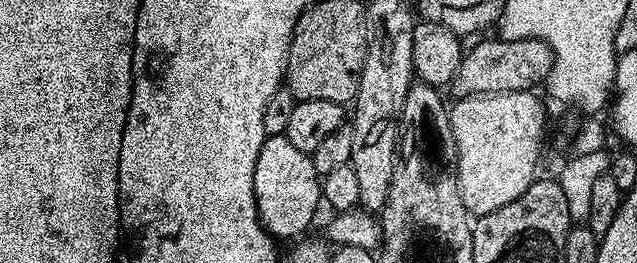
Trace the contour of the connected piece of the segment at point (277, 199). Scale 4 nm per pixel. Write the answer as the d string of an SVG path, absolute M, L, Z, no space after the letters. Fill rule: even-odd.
M284 135L279 137L266 137L263 147L259 151L259 159L255 163L255 199L257 200L257 214L261 217L261 224L269 230L274 238L293 237L297 239L313 221L317 213L317 204L322 204L321 195L322 178L315 171L313 158L310 154L299 151Z

